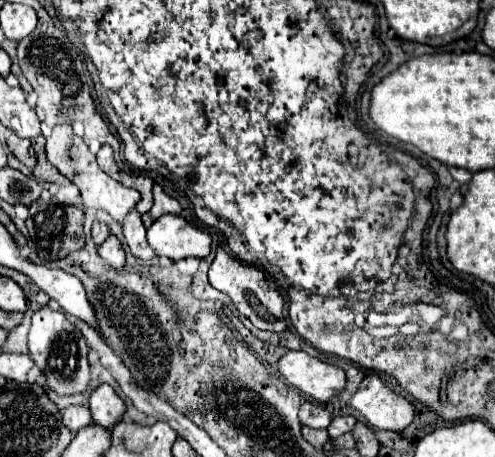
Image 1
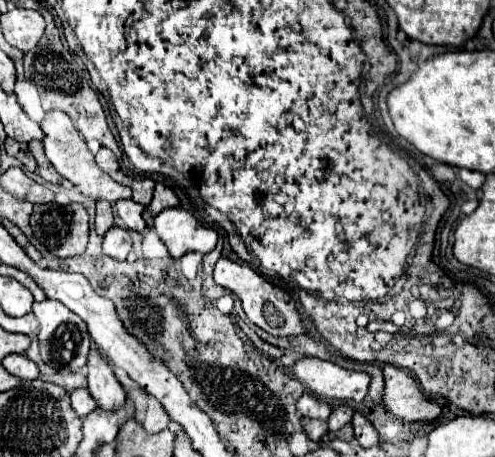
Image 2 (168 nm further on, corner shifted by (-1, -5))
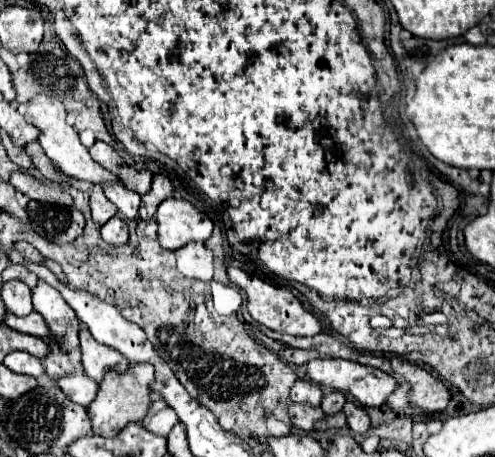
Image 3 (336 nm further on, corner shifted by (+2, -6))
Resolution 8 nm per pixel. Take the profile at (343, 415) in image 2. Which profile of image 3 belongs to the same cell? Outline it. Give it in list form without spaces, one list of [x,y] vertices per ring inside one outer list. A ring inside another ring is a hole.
[[[326,392],[324,398],[322,398],[320,408],[322,408],[328,416],[332,416],[332,414],[340,412],[344,404],[346,404],[346,396],[344,396],[342,392]]]

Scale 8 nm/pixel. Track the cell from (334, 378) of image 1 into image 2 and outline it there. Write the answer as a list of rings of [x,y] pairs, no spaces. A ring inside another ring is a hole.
[[[303,357],[293,365],[295,377],[317,397],[361,403],[367,395],[371,377],[353,369],[339,367],[317,357]]]

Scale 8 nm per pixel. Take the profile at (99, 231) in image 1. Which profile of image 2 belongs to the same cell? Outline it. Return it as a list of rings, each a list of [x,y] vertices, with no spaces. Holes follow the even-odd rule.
[[[97,201],[97,217],[95,217],[95,231],[99,237],[105,235],[105,231],[115,223],[113,207],[107,201]]]

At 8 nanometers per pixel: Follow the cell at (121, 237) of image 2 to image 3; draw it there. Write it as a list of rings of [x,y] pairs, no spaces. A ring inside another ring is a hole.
[[[114,216],[110,218],[102,228],[100,228],[100,234],[102,234],[102,240],[110,246],[126,246],[128,244],[128,226],[122,218]]]

